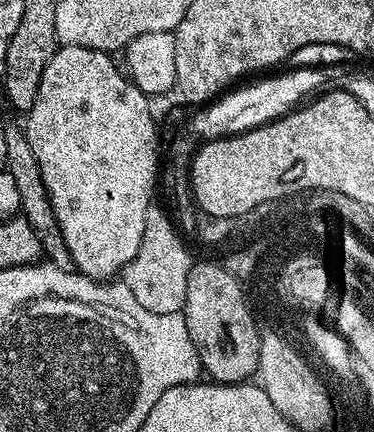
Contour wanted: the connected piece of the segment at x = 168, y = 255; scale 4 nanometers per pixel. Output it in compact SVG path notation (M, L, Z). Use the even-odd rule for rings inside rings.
M154 204L149 207L139 252L135 252L135 256L126 264L123 280L127 288L131 288L135 300L139 300L139 304L143 304L148 311L163 314L182 313L185 309L187 272L191 257L189 258L189 250L185 247L184 240L177 235L179 230L174 219L169 219L159 206Z

